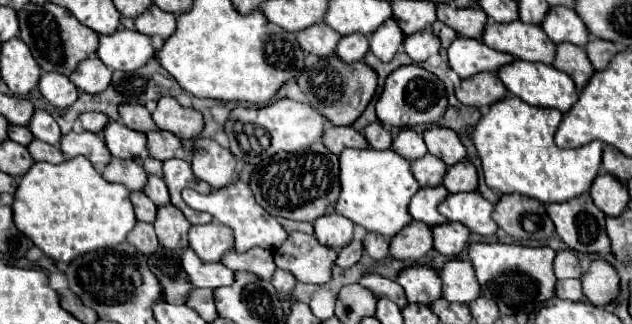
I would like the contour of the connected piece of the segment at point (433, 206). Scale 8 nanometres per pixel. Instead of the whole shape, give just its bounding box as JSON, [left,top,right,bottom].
[409,186,447,226]

